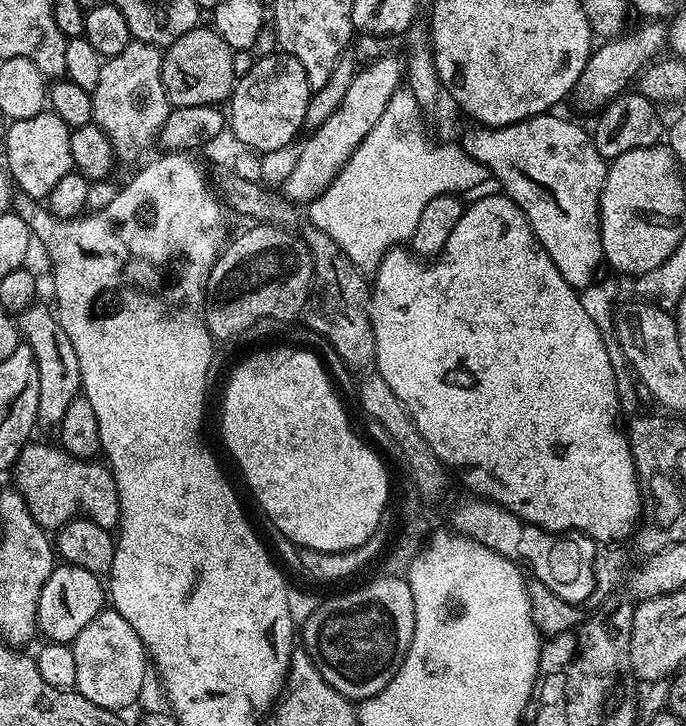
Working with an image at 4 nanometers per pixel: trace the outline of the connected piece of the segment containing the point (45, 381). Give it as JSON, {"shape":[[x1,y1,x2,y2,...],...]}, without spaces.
{"shape":[[34,302,26,311,19,313,18,327,23,343,34,350,34,362,38,362,38,414,37,421,41,425,59,425,62,414,66,414,70,402,81,395,80,367,78,354,74,354,74,346,70,346,70,338,66,338,66,330,62,330,60,319,51,307,41,302]]}

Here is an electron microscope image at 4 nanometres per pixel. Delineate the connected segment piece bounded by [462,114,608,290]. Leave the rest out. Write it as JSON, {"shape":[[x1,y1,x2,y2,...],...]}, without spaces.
{"shape":[[545,114,543,116,532,116,528,120,519,120,516,124,507,124,501,128,490,128,487,126,473,127,473,132,468,132,462,139,462,147,465,151,475,158,478,162,482,162,482,166,488,168,489,173,501,184,503,195,508,196,522,210,522,214,530,222,530,226,536,235,536,242,541,248,546,250,546,254,550,254,550,262,554,262,554,266,558,266,558,274,562,274,562,278,566,278,566,282,571,288,582,290,586,286,590,286,593,280,597,279,596,272,605,263,604,251,602,250,602,240,600,238,600,191,604,185,604,179,608,173,608,164,604,156,598,154,596,149,596,141,580,124,575,124,572,120,563,120,560,116,552,116,556,114]]}

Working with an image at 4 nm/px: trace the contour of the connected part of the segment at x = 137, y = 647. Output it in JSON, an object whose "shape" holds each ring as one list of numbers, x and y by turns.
{"shape":[[105,610,90,618,71,643,77,680,75,691,82,693,94,706,121,710,128,708,144,688,144,675,150,672,150,660,142,638,134,634,134,626,115,610]]}

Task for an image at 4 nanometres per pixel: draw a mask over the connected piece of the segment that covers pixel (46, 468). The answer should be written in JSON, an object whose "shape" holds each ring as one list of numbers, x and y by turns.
{"shape":[[35,442,25,444,14,465,15,487,19,488,22,498,26,498,26,506,30,506,30,514,34,518,34,522,38,522,38,526,42,526,46,530,59,530,63,524,68,523,77,513,80,513,86,514,87,519,93,520,98,526,109,530,119,529,120,503,111,471,103,463,72,456,65,448,61,448,55,443,52,444,35,444]]}

